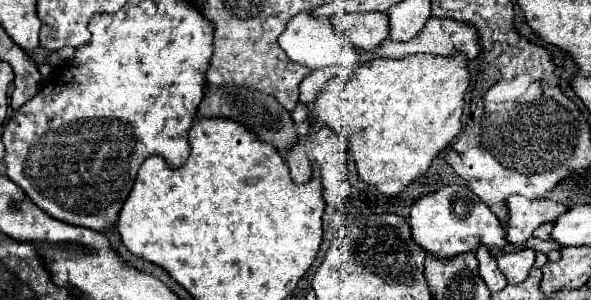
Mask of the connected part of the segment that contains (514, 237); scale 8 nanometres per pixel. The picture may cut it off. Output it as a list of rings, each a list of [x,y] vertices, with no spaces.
[[[510,196],[506,198],[508,206],[508,230],[504,238],[510,244],[524,244],[532,232],[546,222],[554,222],[560,214],[564,214],[568,208],[554,200],[528,200],[522,196]]]

